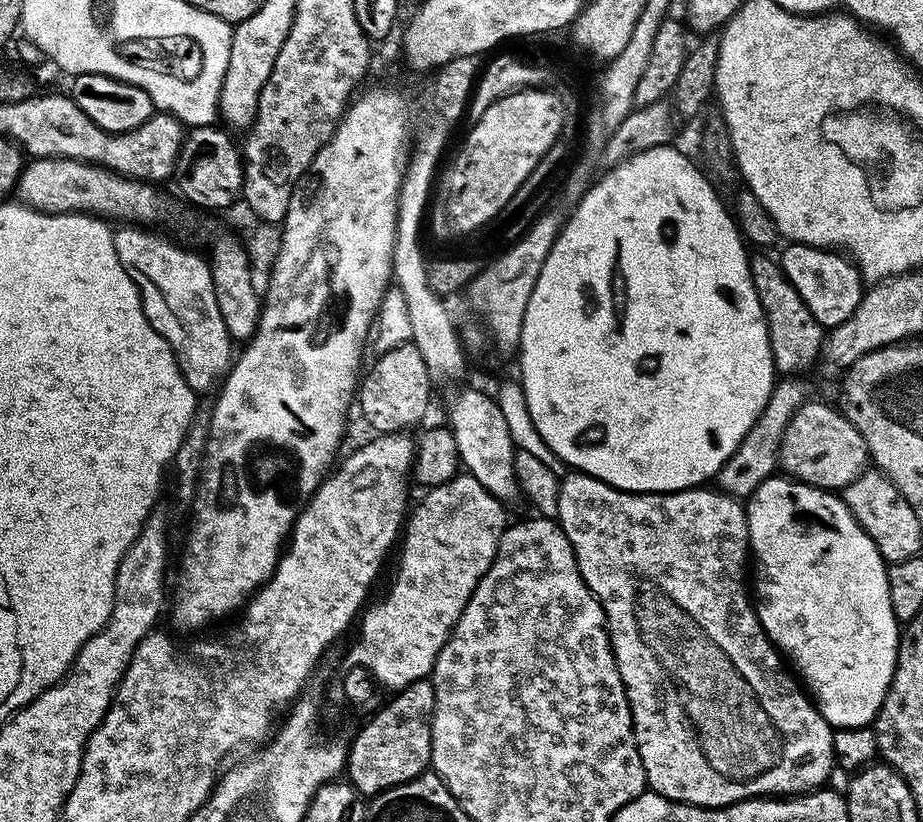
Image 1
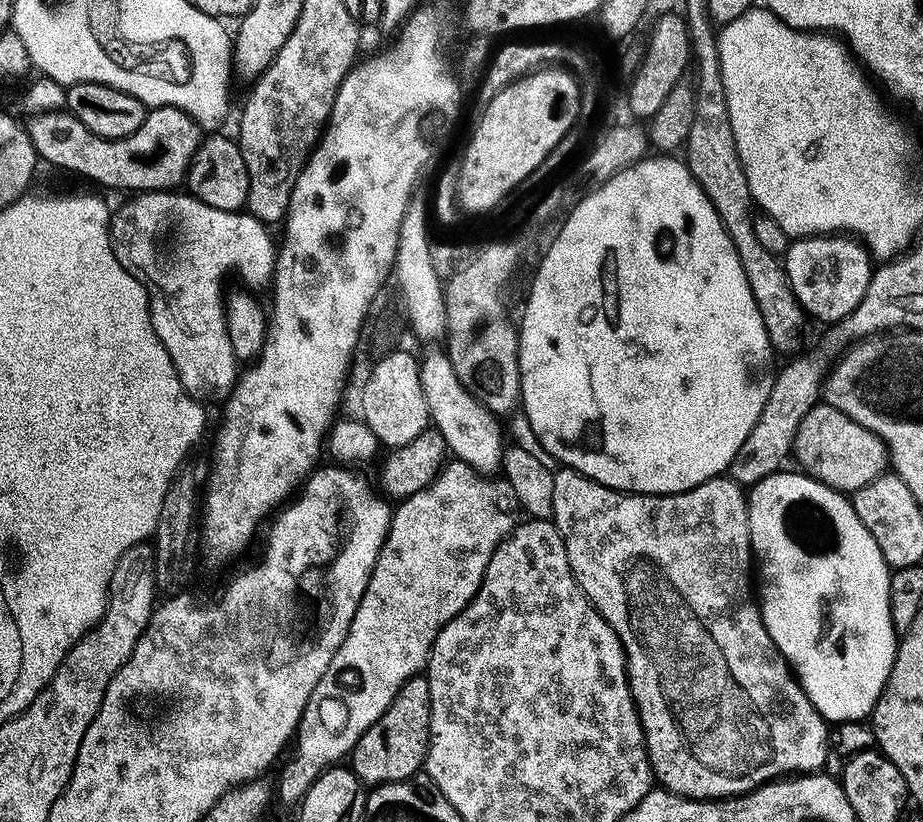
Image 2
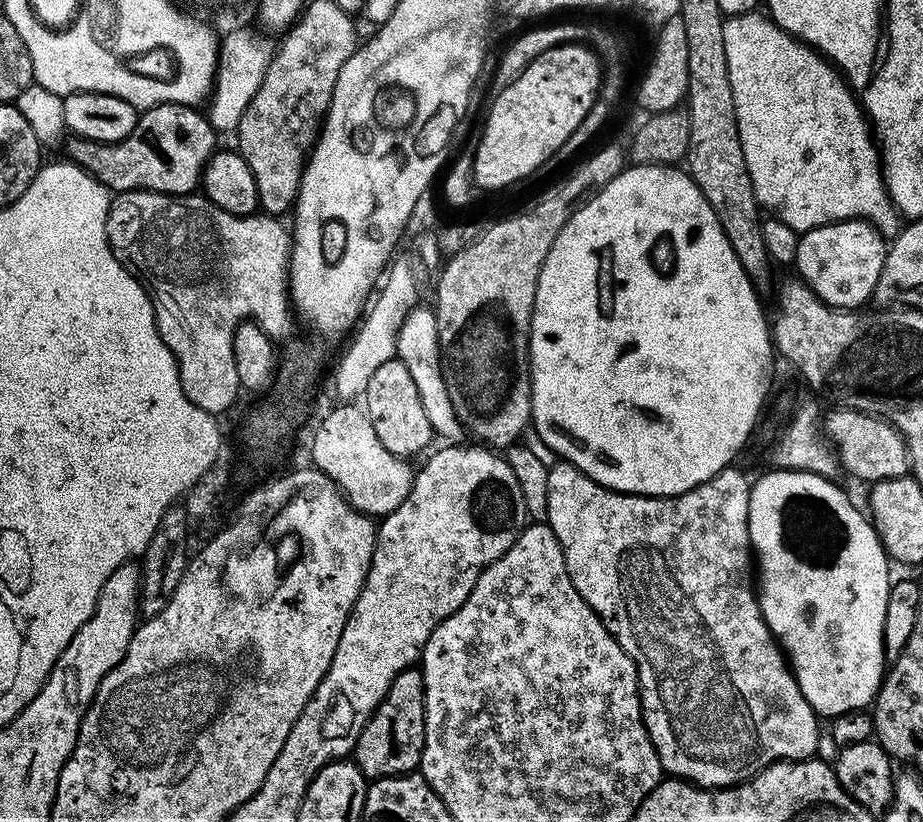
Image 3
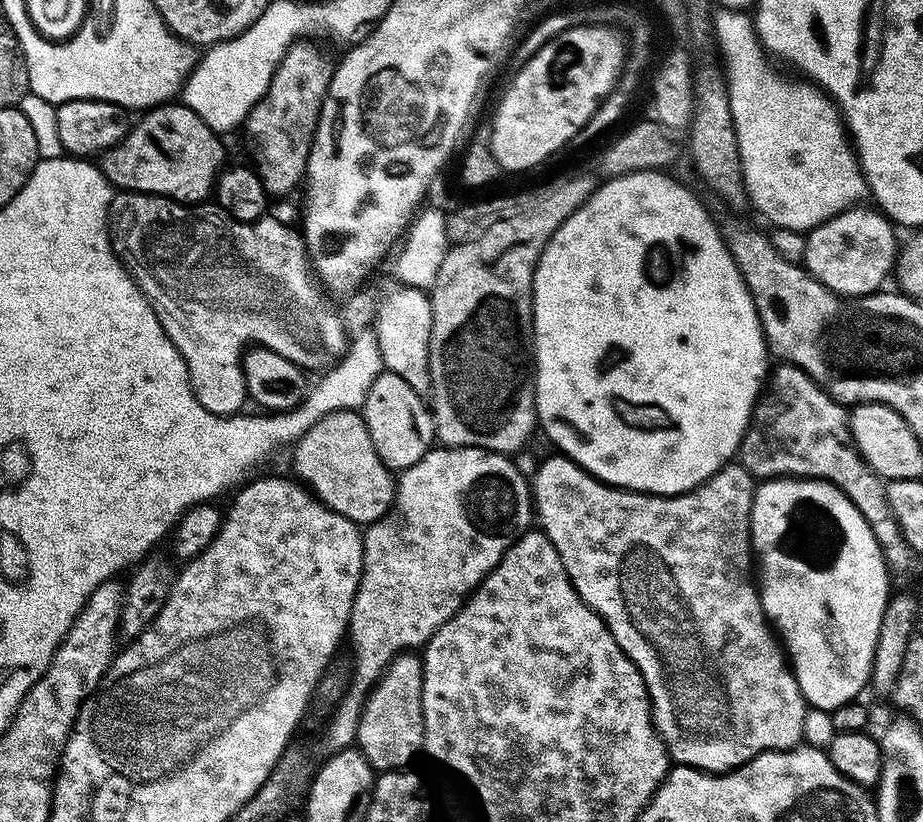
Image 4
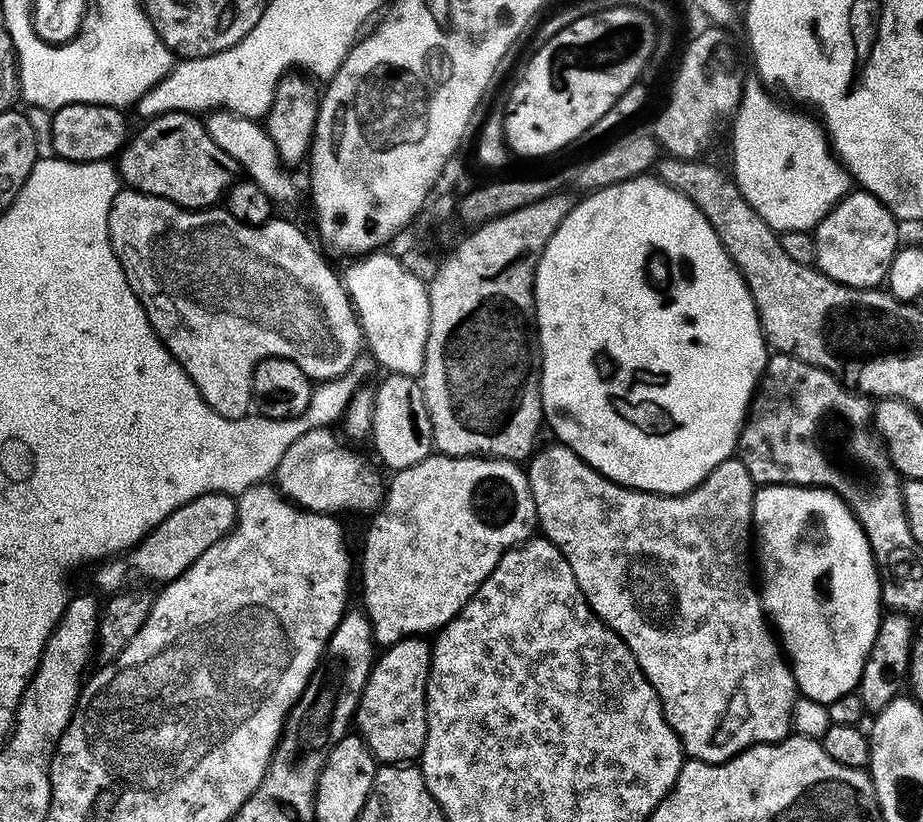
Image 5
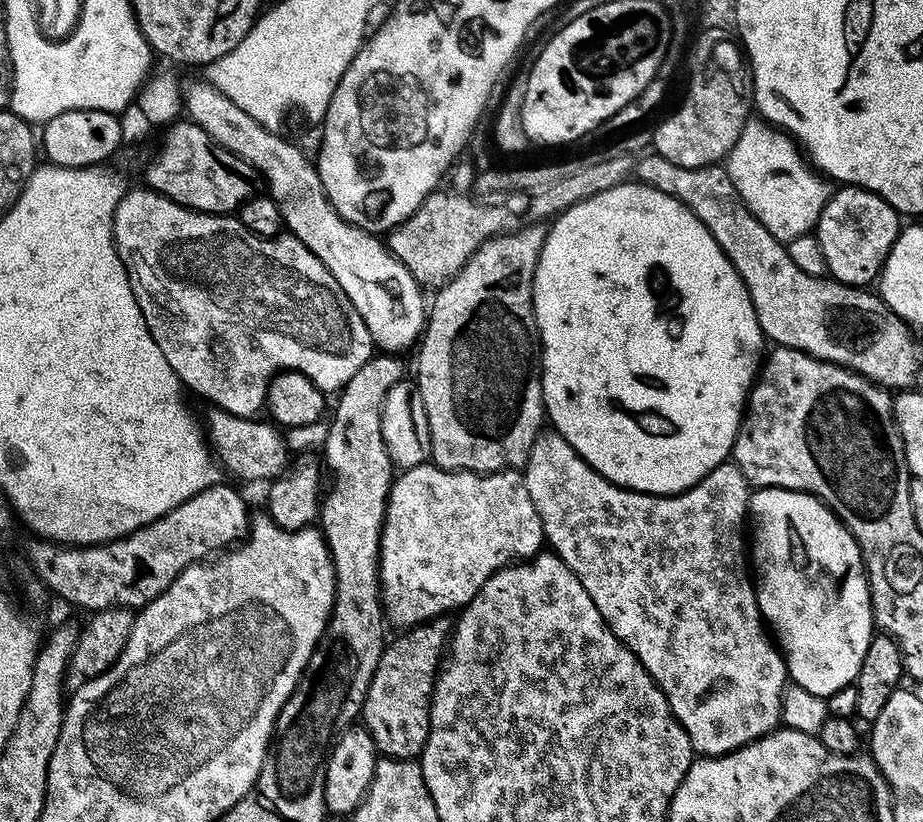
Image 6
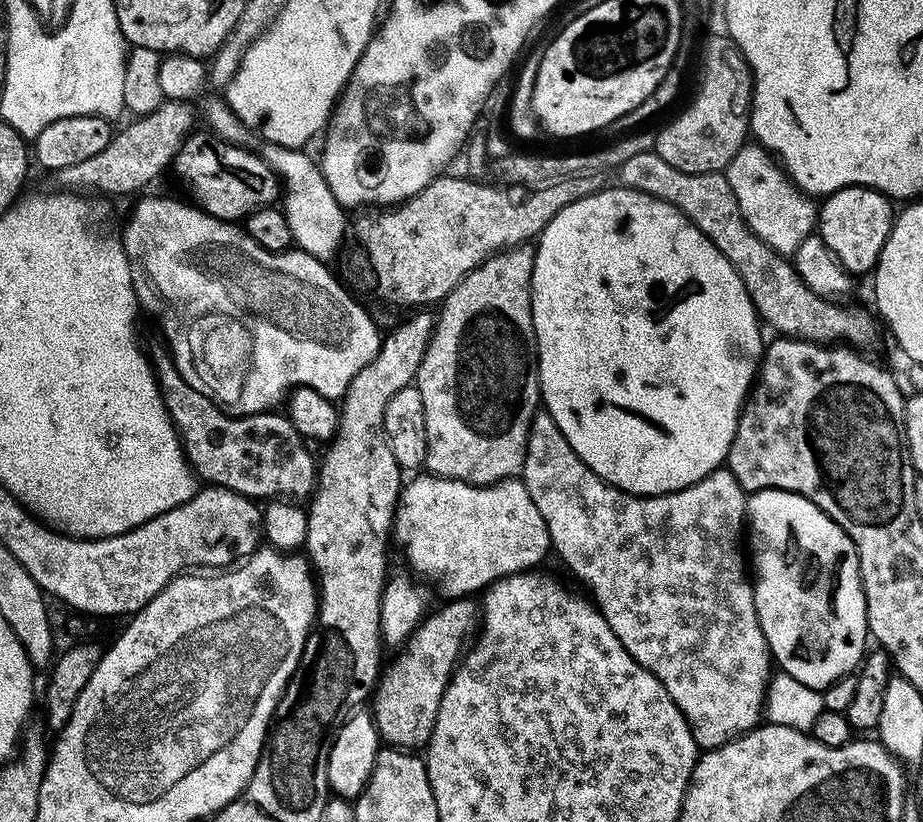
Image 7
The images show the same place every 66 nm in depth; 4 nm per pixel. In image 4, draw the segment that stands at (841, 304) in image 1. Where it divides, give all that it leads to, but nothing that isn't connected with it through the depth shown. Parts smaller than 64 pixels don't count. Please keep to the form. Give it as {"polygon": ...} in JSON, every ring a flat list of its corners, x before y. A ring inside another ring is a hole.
{"polygon":[[853,206,837,216,831,216,826,222,811,229,807,233,806,258,803,267,822,286,826,286,834,294,839,296,869,296,872,292,881,291,885,287,884,279,891,277,898,255,898,243,896,244,896,232,891,220,883,212,875,207]]}

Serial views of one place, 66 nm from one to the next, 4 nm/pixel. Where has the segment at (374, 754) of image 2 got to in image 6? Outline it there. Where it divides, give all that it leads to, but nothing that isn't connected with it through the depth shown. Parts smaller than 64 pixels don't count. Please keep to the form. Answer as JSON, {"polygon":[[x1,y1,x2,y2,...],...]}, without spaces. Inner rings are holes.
{"polygon":[[447,615,425,620,401,631,397,640,389,639,378,658,370,690,362,713,362,727,370,734,381,757,393,760,416,760,426,746,430,726,432,691,442,667,454,627]]}

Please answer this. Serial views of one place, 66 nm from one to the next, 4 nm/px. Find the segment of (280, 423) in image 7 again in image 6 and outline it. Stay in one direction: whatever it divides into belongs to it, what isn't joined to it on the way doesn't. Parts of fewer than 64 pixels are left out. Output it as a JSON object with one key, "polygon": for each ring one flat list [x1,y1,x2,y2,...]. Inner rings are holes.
{"polygon":[[215,406,209,407,208,424,206,420,206,439,214,453,215,459,222,465,223,471,240,480,265,480,271,482,277,476,283,475,290,464,290,449,286,443,286,436,275,423,267,419,235,416,226,410]]}

